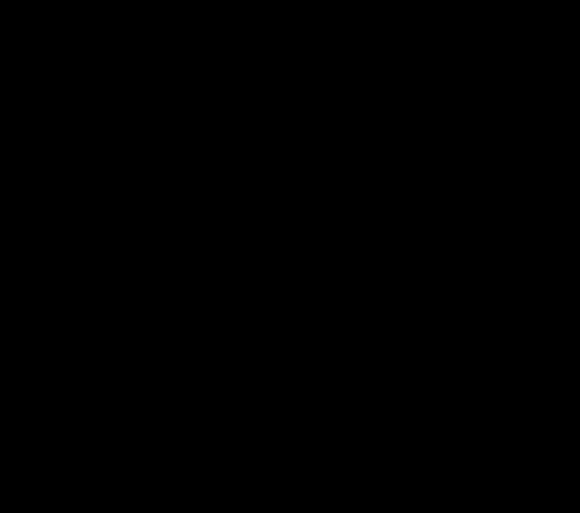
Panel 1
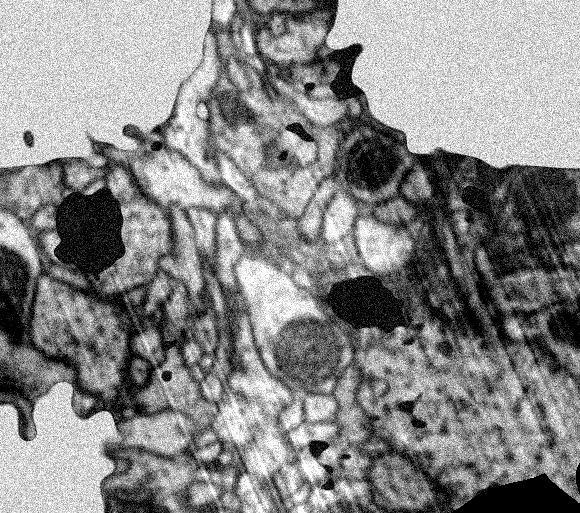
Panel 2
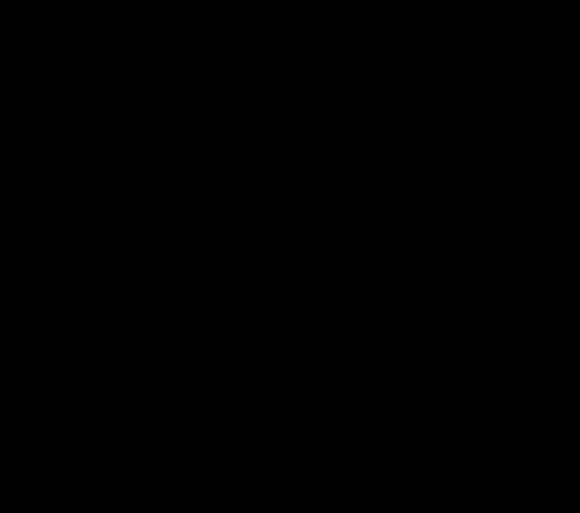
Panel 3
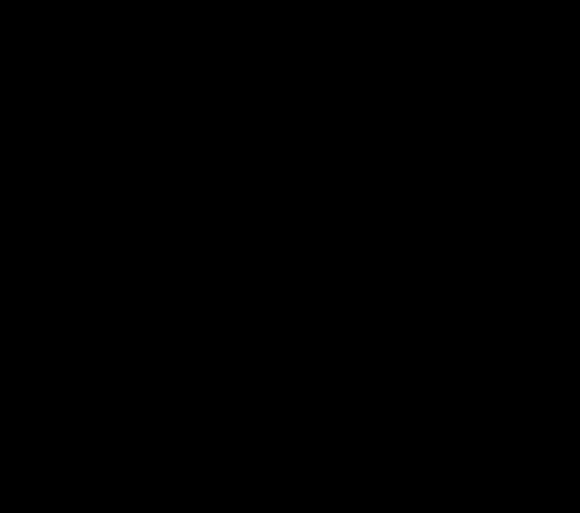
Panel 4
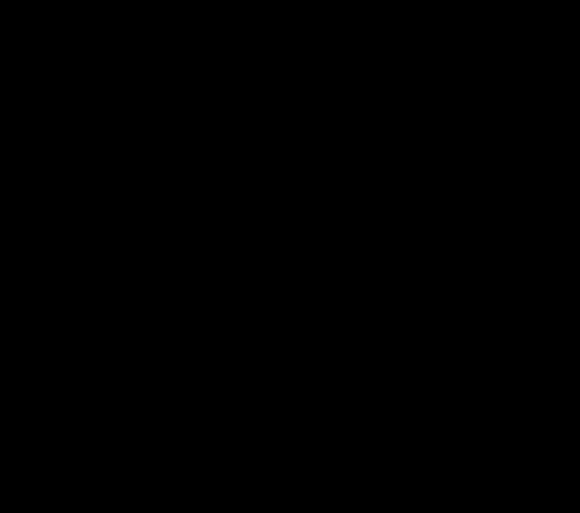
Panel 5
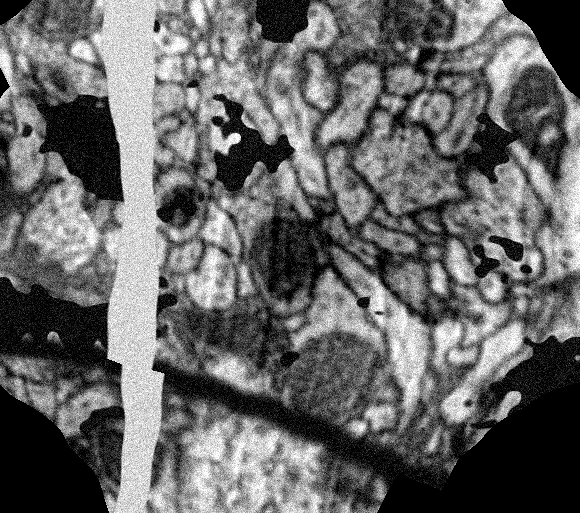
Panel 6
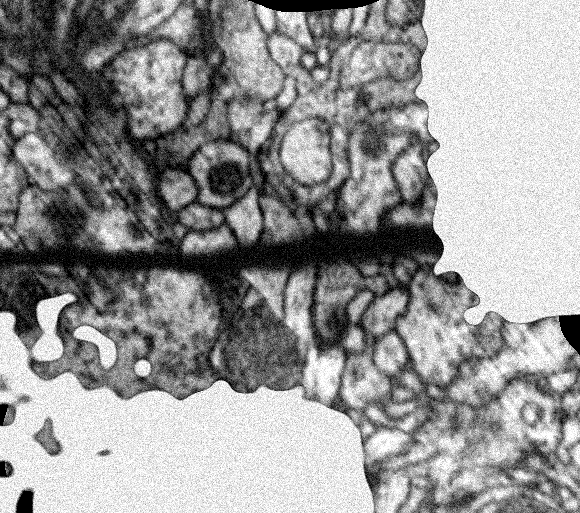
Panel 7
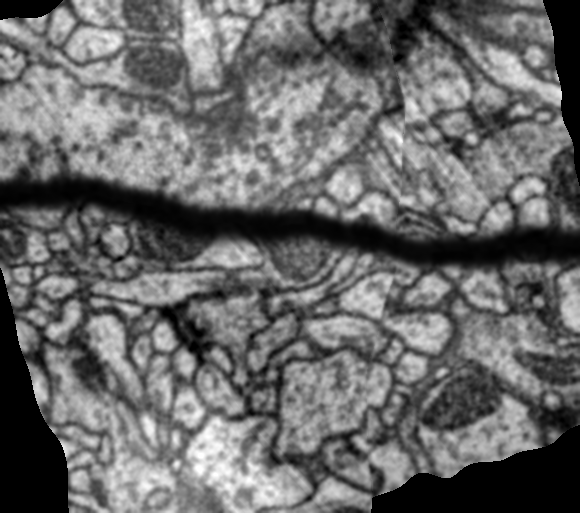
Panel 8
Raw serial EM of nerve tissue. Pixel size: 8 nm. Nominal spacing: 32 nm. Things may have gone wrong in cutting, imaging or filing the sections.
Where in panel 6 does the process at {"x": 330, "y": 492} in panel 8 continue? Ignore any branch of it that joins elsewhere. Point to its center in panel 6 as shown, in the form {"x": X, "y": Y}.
{"x": 533, "y": 108}

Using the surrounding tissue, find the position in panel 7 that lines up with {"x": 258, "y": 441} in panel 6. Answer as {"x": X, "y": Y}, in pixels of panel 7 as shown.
{"x": 129, "y": 359}

